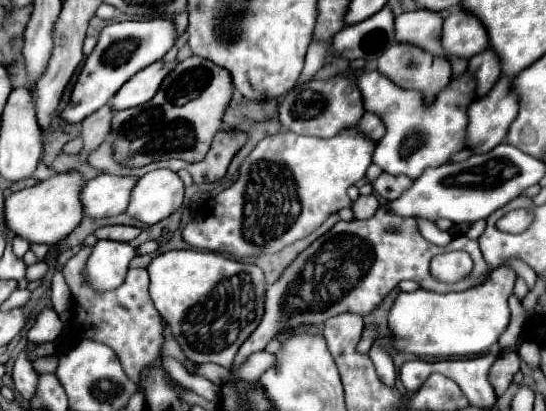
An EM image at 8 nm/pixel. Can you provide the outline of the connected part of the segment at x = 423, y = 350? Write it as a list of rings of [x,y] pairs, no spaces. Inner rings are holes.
[[[507,266],[493,270],[491,278],[477,288],[463,292],[431,292],[415,290],[401,292],[389,312],[389,328],[393,330],[393,346],[401,352],[411,352],[415,356],[479,356],[485,354],[509,326],[509,306],[507,298],[512,294],[516,273]]]

